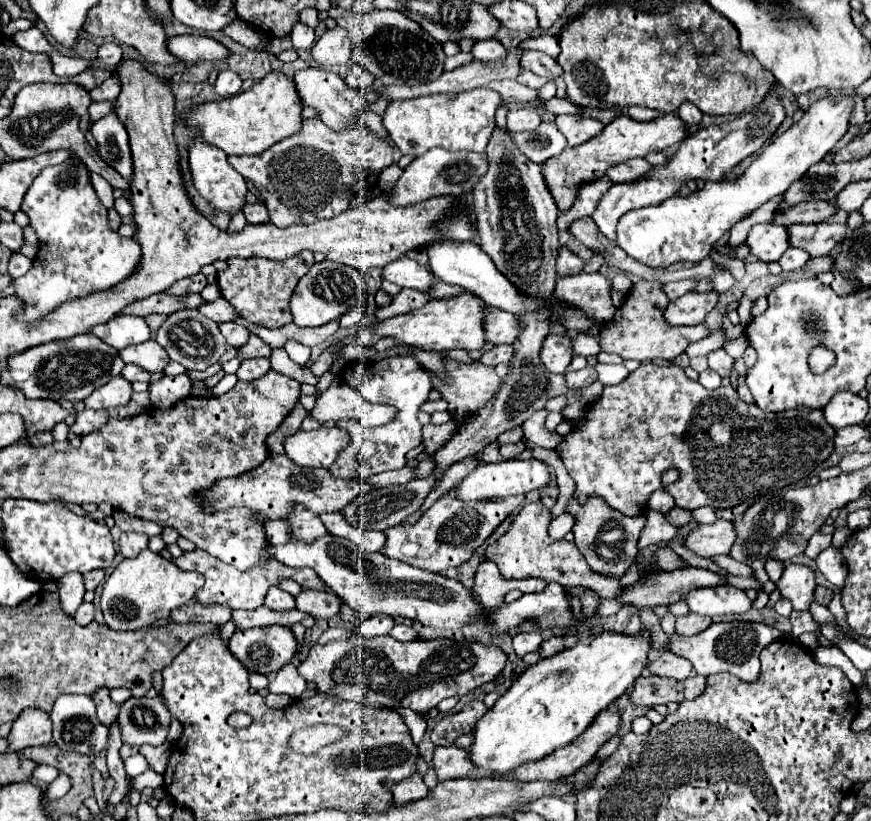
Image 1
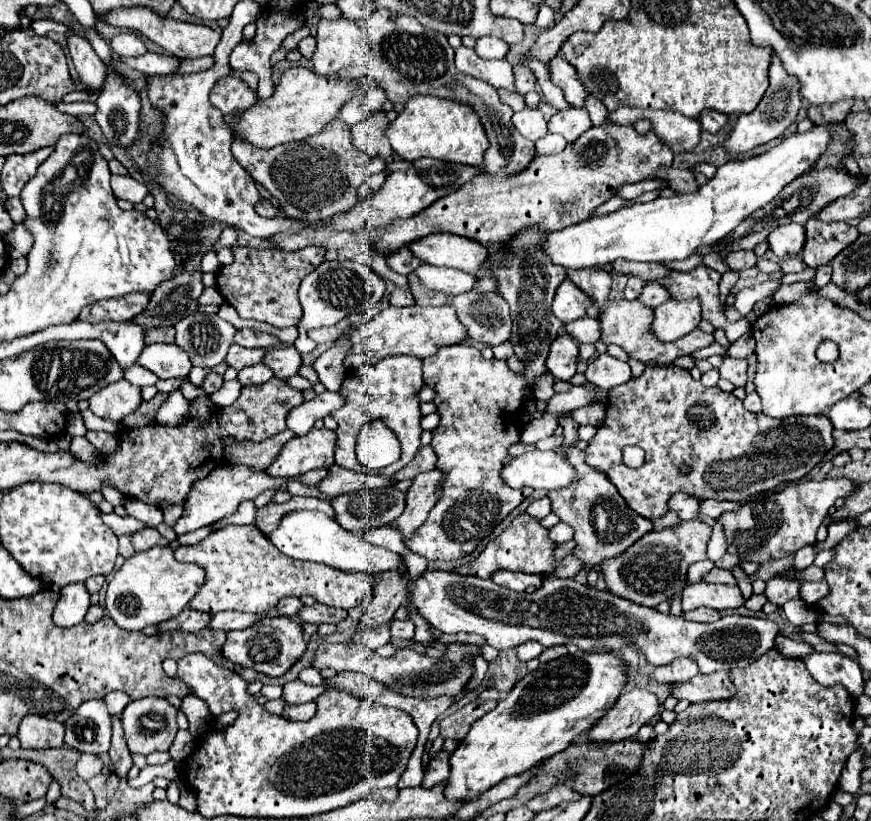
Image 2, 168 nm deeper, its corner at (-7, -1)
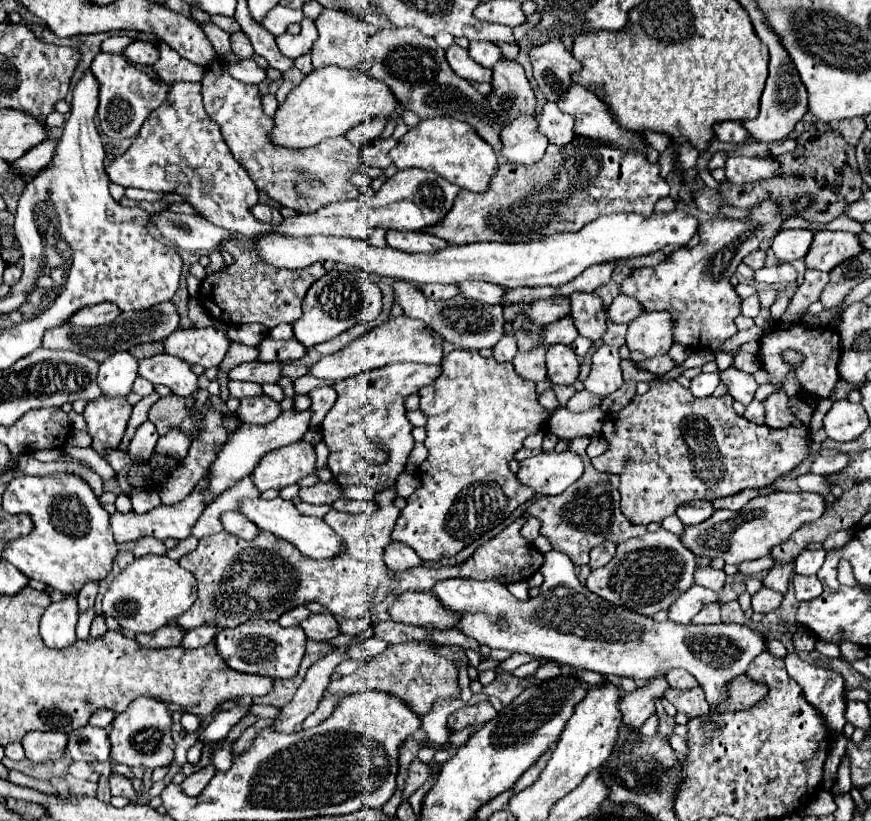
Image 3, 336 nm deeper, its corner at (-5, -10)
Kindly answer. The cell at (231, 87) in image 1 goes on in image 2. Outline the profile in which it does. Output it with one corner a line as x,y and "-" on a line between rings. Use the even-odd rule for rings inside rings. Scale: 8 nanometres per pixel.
263,15
263,21
257,21
255,39
240,42
231,51
231,69
233,71
255,71
259,75
259,97
269,97
273,93
271,83
271,63
269,57
281,47
283,39
299,29
305,23
303,15

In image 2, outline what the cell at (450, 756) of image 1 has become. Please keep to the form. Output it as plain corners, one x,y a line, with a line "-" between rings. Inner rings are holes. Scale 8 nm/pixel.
441,751
433,757
433,761
429,763
429,769
425,771
425,779
423,779
423,787
431,789
441,781
447,781
451,775
451,765
449,765
449,753

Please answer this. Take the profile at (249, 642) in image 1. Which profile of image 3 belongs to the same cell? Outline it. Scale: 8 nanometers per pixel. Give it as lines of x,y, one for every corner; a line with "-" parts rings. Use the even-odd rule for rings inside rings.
249,620
237,628
225,628
215,636
215,646
229,668
245,674
261,674
271,678
293,678
305,654
307,636
299,626
281,628
277,622

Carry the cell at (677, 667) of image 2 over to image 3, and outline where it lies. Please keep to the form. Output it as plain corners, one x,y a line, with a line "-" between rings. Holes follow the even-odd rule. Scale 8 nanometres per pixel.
673,668
667,672
667,682
671,688
679,688
679,690
685,690
685,688
695,688
697,686
697,680
693,674
689,674
687,670
683,668

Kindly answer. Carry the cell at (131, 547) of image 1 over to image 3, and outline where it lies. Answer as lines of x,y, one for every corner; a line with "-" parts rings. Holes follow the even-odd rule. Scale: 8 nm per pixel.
145,536
145,538
141,538
141,540
137,540
137,542
133,544
133,554
135,554
135,558
147,556
147,554
165,554
165,552
167,552
165,544
163,544
161,540
157,540
157,538

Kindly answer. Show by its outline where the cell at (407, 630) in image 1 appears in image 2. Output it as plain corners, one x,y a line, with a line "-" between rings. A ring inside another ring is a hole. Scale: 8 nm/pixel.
391,621
391,637
401,637
401,639
413,639
415,625
413,621

